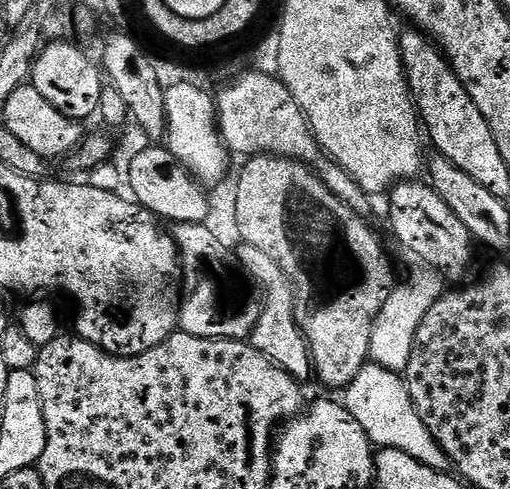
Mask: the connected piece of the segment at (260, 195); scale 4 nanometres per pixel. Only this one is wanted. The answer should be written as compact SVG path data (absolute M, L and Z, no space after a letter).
M258 154L249 157L245 162L248 163L241 168L240 179L236 182L236 230L240 233L239 241L245 246L253 246L266 252L266 256L270 256L270 260L274 260L274 264L278 264L278 268L282 268L282 272L290 279L292 293L296 300L296 324L302 338L304 334L309 348L312 349L310 361L314 367L315 377L320 377L326 385L333 386L339 392L343 391L351 384L358 372L361 372L363 366L370 361L370 340L376 317L381 308L387 304L388 297L392 295L397 285L396 278L392 275L392 262L388 259L388 254L384 251L379 236L364 223L367 221L361 215L355 214L342 200L338 200L338 196L334 196L334 192L330 192L330 188L322 184L322 180L312 167L302 162L295 162L292 158L277 158L275 154Z

